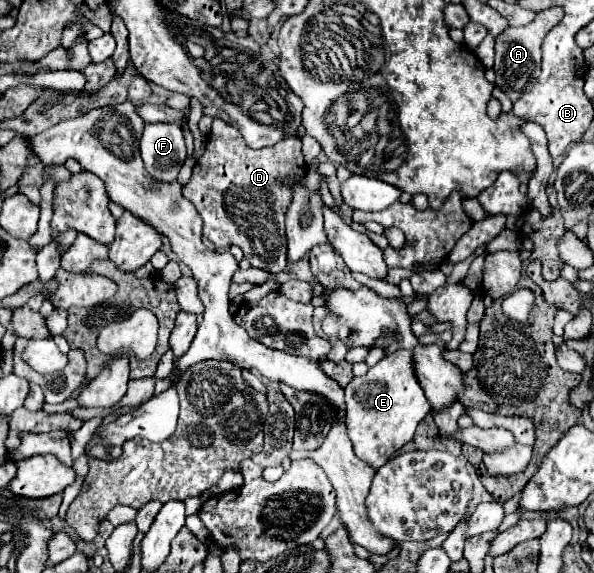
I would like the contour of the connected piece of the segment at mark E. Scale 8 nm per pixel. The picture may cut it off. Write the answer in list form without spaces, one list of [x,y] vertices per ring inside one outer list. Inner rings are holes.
[[[398,349],[386,355],[378,365],[370,367],[364,377],[354,377],[346,385],[346,427],[354,443],[354,453],[380,469],[400,447],[404,447],[418,423],[432,411],[430,401],[420,387],[414,369],[414,351]]]

